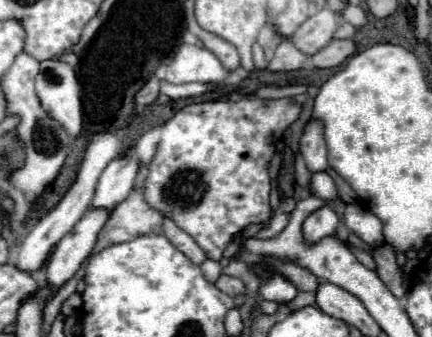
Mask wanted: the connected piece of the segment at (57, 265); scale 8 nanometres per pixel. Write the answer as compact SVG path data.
M87 209L81 221L73 227L73 231L69 231L69 235L65 235L57 243L47 263L47 281L51 285L51 295L55 295L55 291L63 283L67 283L83 265L83 261L93 253L97 237L105 227L109 215L109 211Z

